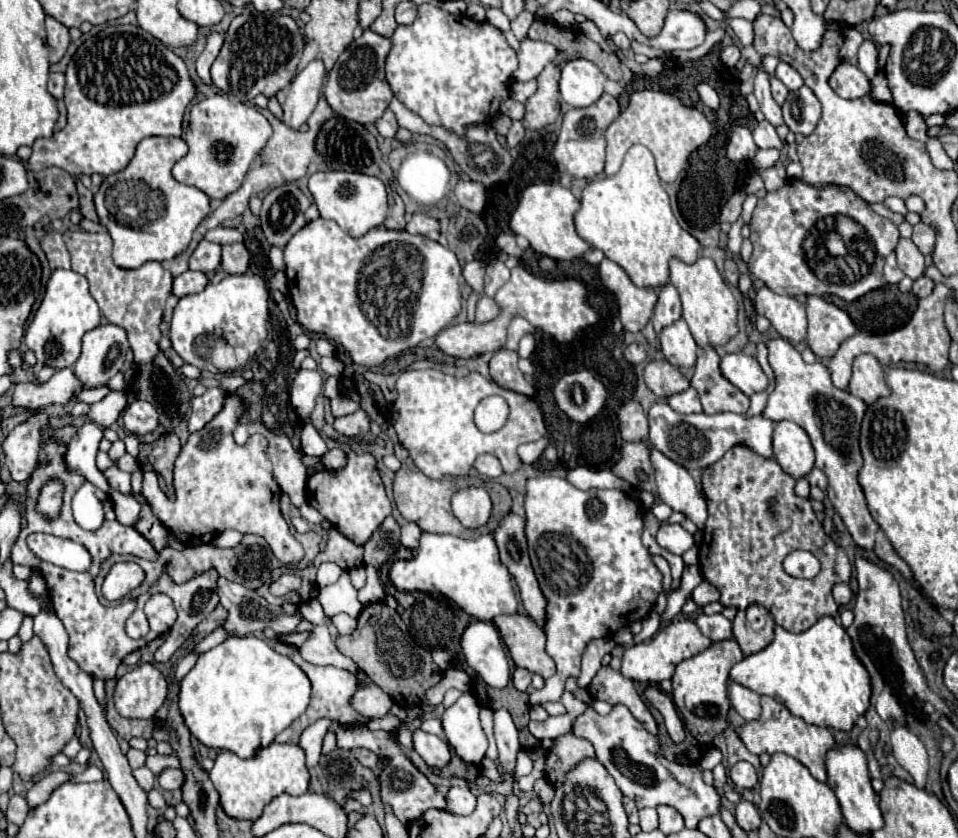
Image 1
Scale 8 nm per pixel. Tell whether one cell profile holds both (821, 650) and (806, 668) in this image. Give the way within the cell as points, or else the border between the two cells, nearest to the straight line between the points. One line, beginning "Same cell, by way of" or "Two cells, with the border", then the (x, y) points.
Same cell, by way of (813, 644), (806, 650)

